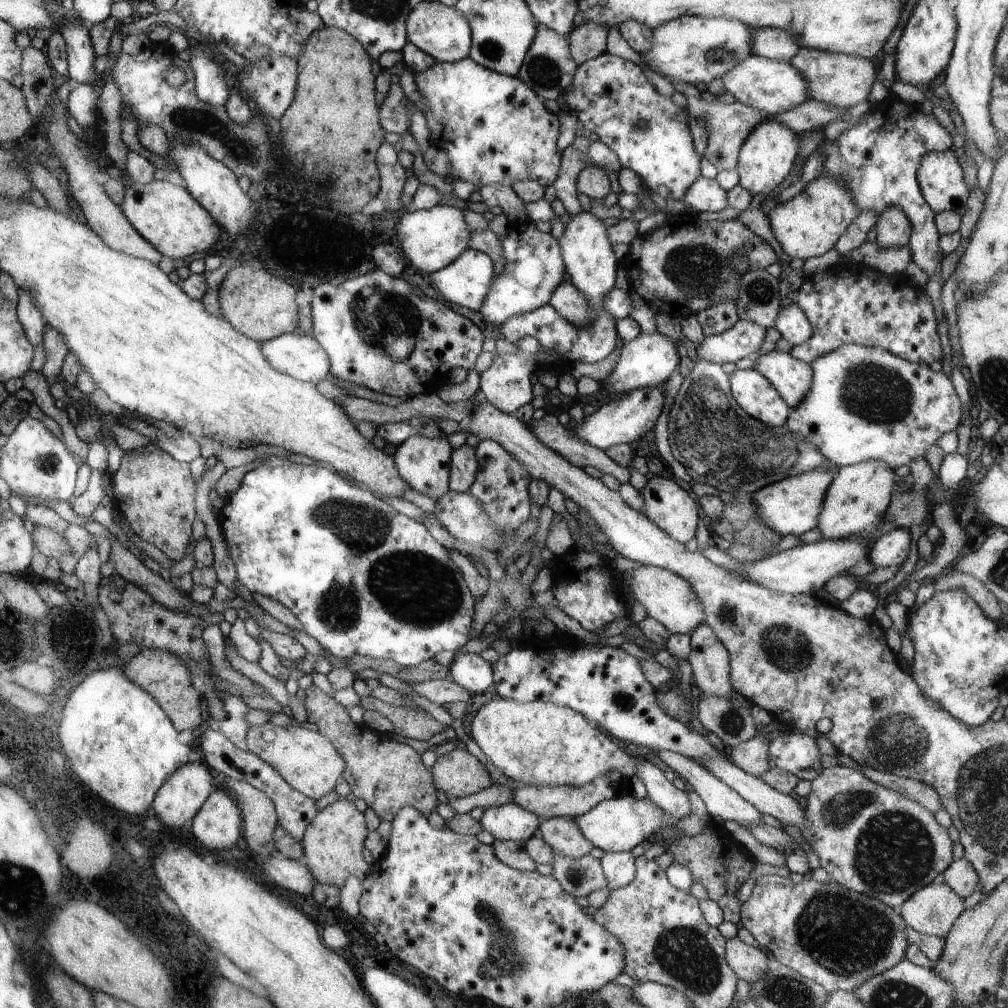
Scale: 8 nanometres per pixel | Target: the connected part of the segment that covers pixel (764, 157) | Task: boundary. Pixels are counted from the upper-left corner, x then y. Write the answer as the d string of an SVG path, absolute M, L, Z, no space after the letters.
M774 117L760 121L742 143L735 166L739 172L739 184L750 189L753 196L776 188L794 168L795 158L799 154L798 135L793 128Z

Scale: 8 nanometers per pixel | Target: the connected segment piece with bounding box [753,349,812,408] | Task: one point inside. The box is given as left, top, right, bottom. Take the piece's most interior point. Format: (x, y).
(791, 377)

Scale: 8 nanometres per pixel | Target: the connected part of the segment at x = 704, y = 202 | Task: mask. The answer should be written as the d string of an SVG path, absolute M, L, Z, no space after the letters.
M701 176L690 185L683 200L698 212L720 212L730 207L727 192L715 179Z

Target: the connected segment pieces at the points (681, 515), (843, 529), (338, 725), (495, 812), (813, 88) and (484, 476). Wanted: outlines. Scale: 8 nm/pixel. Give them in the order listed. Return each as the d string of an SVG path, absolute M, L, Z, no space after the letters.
M648 475L647 484L640 494L644 499L643 504L646 504L646 510L643 513L666 534L684 544L696 536L700 510L698 510L697 500L690 494L686 485L661 475Z
M867 460L839 467L826 491L819 514L817 527L822 533L822 539L839 539L850 535L871 537L887 514L896 492L895 474L898 473L898 470L881 460Z
M315 685L305 690L305 698L307 720L318 726L318 732L334 745L334 748L346 763L342 778L350 784L352 794L356 798L362 798L382 821L392 822L397 812L406 805L414 805L419 811L427 815L431 810L436 810L437 788L433 781L431 769L422 763L421 755L412 746L398 743L391 736L374 732L364 724L355 724L342 704Z
M506 803L497 807L490 807L485 809L481 816L482 830L486 830L494 836L495 840L523 842L532 838L539 827L539 818L529 810L522 808L516 803Z
M802 47L790 62L805 77L811 98L829 105L852 107L864 102L868 100L874 82L879 80L876 66L864 57Z
M484 439L476 446L478 472L475 476L475 481L469 488L470 494L477 498L482 506L488 511L491 521L501 528L501 531L516 532L526 520L530 518L530 503L529 484L532 480L530 473L526 467L523 467L519 460L516 460L501 444L495 440Z

